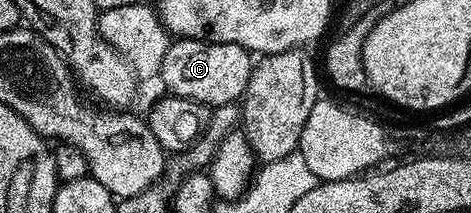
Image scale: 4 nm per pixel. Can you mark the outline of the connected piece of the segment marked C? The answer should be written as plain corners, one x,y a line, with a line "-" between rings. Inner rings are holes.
177,38
170,41
163,57
159,82
175,98
201,102
210,108
237,102
251,80
254,59
250,51
230,42
202,42
199,38

